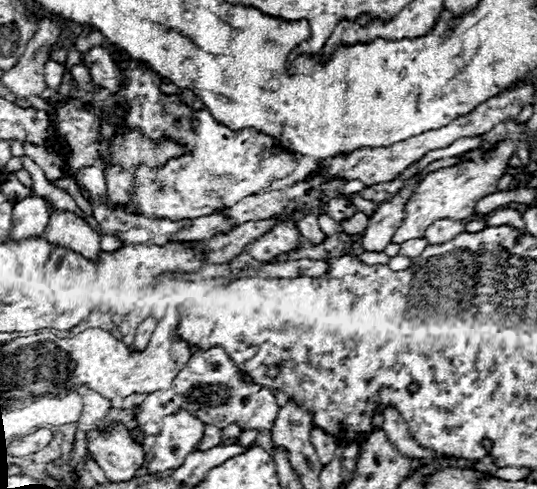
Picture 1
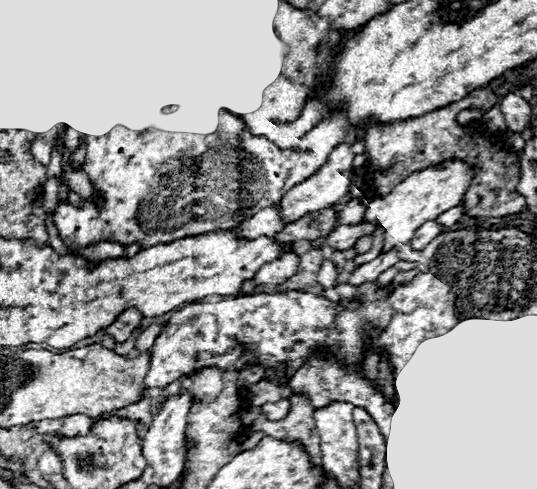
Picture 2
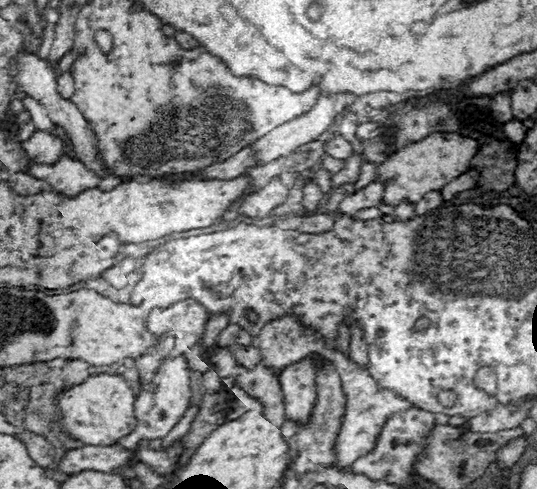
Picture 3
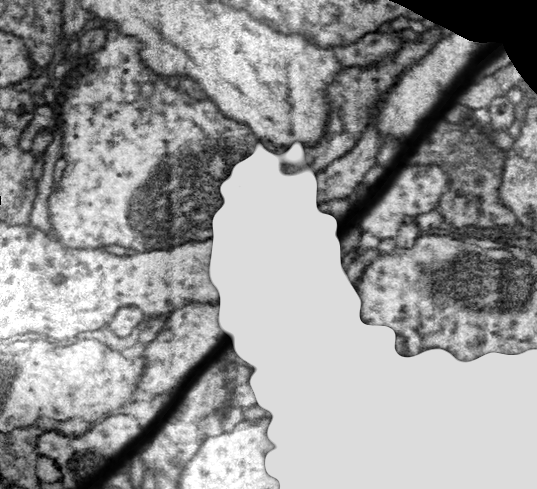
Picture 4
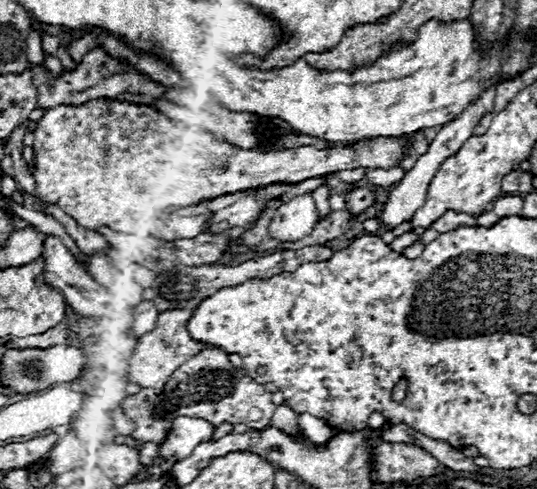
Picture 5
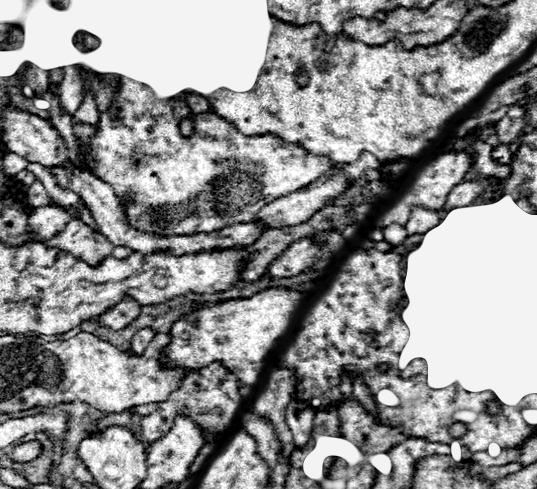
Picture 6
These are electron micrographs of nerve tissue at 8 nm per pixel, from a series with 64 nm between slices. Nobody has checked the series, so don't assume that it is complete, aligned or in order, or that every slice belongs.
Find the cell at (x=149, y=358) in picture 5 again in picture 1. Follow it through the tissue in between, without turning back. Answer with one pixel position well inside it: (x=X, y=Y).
(x=34, y=365)

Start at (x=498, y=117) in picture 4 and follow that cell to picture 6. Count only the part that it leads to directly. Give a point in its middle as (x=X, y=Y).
(x=508, y=129)

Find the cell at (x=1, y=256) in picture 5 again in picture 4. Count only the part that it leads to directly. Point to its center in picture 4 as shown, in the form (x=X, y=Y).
(x=145, y=171)

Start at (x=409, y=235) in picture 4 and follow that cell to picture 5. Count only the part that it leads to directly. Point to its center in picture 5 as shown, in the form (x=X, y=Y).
(x=452, y=221)

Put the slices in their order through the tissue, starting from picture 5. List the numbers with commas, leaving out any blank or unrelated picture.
5, 1, 6, 3, 2, 4

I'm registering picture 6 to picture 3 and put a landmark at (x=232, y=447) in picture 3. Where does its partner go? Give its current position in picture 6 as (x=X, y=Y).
(x=219, y=467)

